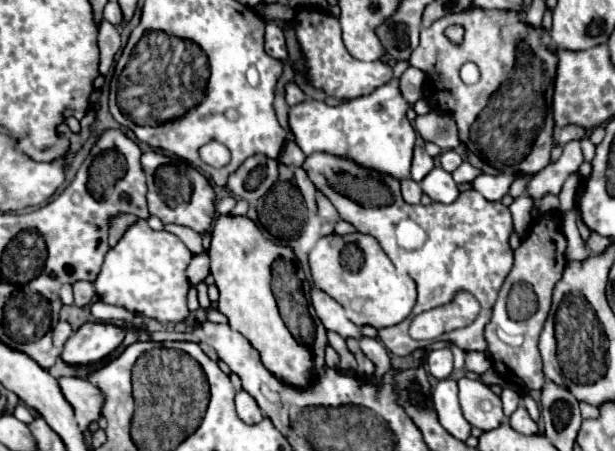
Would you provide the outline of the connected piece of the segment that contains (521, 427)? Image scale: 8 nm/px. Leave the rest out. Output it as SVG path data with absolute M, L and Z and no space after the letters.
M519 406L519 408L511 414L509 424L511 424L513 430L517 430L517 432L521 432L521 434L537 434L537 424L531 420L531 416L529 416L529 412L527 412L525 406Z

